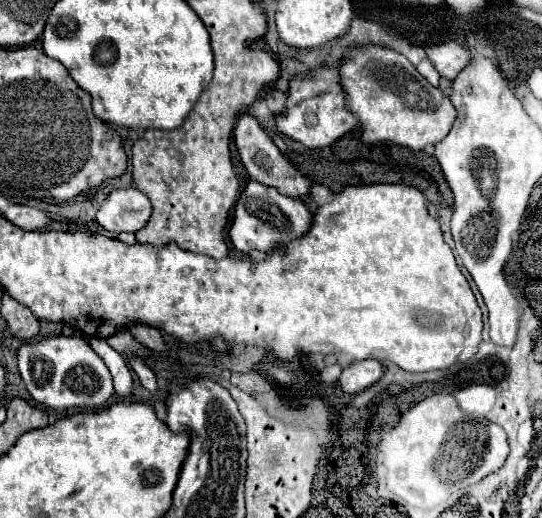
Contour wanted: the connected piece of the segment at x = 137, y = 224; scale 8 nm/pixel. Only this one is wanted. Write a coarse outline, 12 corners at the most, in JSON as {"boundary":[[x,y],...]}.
{"boundary":[[113,190],[95,220],[107,232],[139,232],[149,198]]}

